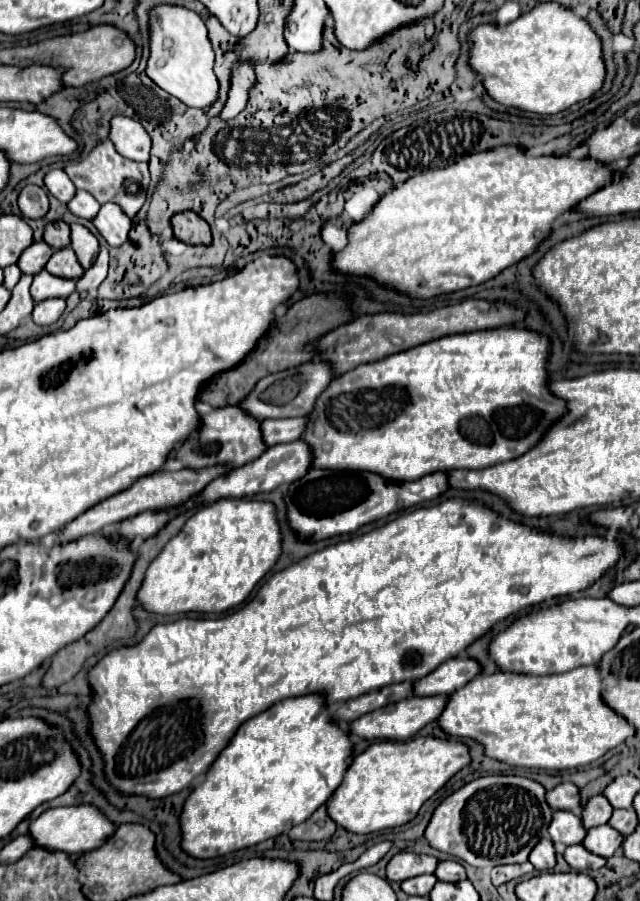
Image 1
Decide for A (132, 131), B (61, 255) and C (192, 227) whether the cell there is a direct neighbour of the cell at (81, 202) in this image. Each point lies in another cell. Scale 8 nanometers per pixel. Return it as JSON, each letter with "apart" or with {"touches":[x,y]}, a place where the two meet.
{"A":"apart","B":"apart","C":"apart"}

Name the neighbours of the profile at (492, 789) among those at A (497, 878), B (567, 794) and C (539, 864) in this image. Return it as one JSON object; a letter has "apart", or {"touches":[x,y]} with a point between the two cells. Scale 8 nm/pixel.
{"A":{"touches":[510,863]},"B":{"touches":[547,802]},"C":{"touches":[535,845]}}

